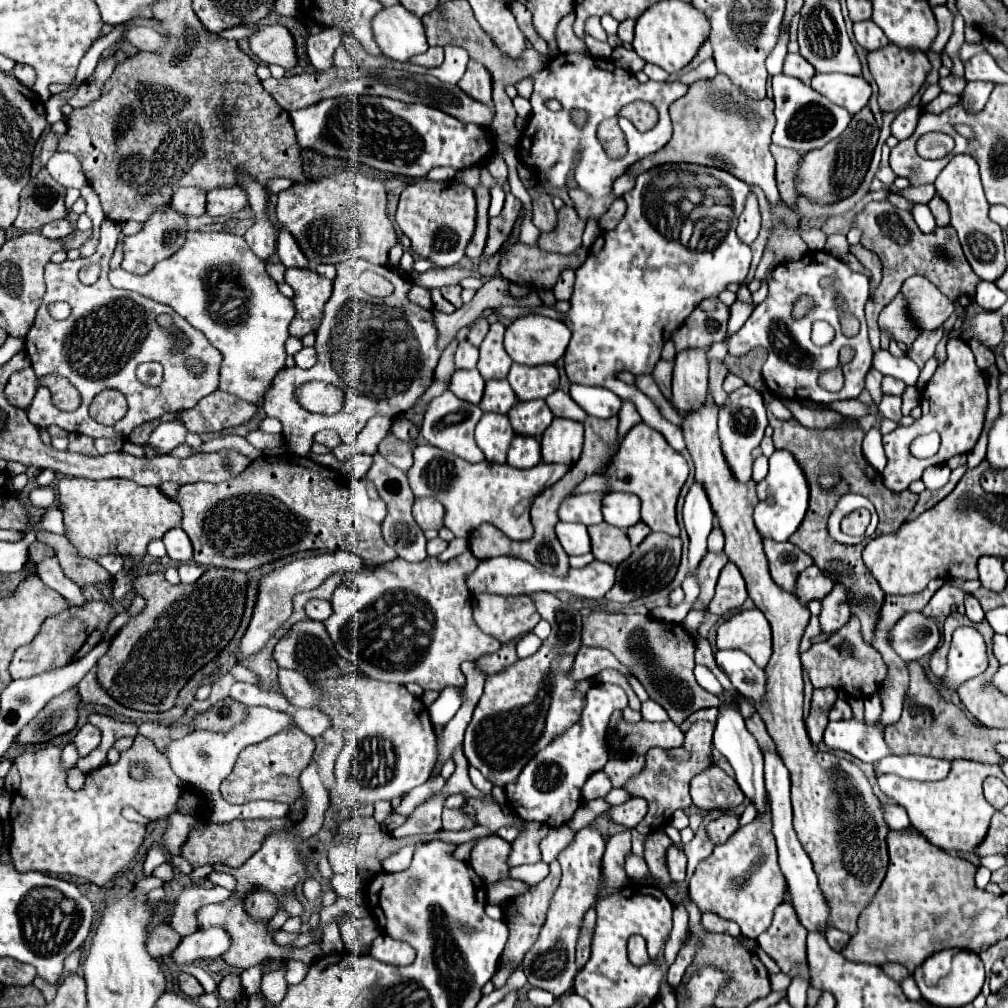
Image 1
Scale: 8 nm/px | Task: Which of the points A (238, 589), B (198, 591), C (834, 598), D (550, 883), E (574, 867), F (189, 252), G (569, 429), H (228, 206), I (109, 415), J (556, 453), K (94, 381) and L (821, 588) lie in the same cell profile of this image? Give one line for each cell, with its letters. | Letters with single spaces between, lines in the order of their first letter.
A B
C
D
E
F
G J
H
I
K
L

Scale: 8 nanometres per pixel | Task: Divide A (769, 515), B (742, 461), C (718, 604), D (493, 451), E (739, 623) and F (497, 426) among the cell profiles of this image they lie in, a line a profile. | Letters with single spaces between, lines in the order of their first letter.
A
B
C
D F
E

